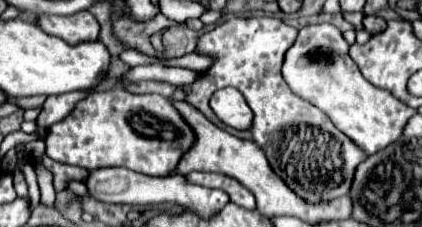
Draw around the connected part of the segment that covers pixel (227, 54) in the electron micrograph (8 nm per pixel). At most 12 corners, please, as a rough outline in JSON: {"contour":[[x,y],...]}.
{"contour":[[232,18],[198,42],[216,62],[186,102],[236,86],[254,140],[302,200],[348,194],[366,154],[280,68],[296,28]]}

